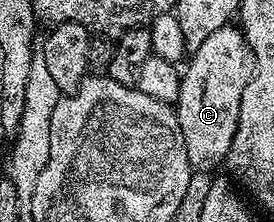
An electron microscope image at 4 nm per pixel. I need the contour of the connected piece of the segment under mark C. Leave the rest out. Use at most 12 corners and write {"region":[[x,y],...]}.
{"region":[[238,25],[190,51],[174,112],[196,171],[226,159],[255,57]]}

